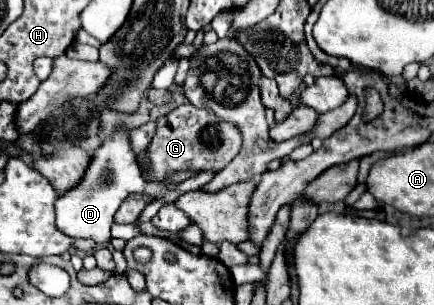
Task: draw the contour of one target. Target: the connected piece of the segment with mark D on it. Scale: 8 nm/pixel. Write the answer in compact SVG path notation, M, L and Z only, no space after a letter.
M115 128L111 136L107 136L91 154L91 162L81 182L55 200L55 226L69 238L89 238L97 244L107 244L111 240L109 230L115 212L119 210L121 202L135 192L147 192L147 182L141 176L141 168L137 166L129 132Z

